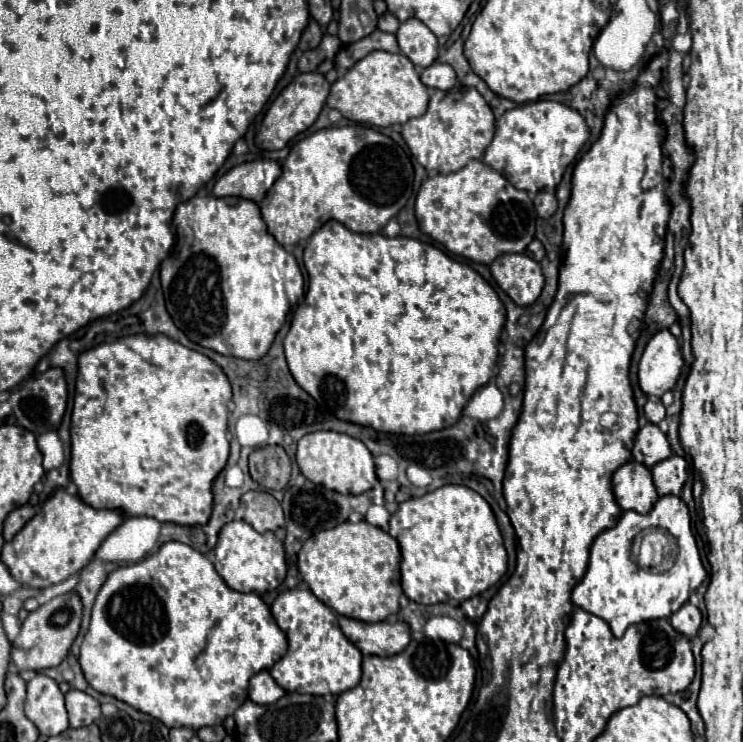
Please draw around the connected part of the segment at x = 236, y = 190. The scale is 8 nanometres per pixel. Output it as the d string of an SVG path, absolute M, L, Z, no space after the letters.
M257 159L235 166L215 182L213 196L235 196L259 204L281 173L278 163L267 159Z

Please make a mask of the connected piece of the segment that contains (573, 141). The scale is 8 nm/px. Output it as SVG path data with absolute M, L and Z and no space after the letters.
M537 100L507 110L507 114L495 122L495 138L487 146L483 162L503 174L517 190L531 194L555 190L587 138L589 128L577 110L559 102Z

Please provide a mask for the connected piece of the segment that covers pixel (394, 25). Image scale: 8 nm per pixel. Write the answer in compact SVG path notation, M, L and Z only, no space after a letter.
M385 12L385 14L379 18L379 30L389 32L389 34L395 34L397 28L399 28L399 20L397 20L393 14Z

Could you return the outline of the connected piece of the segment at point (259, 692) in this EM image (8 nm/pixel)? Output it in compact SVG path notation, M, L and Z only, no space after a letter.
M267 670L255 674L255 678L251 678L251 682L249 682L249 700L255 704L263 706L263 704L277 702L283 694L285 694L285 690L277 686L277 682L271 678L271 674Z

